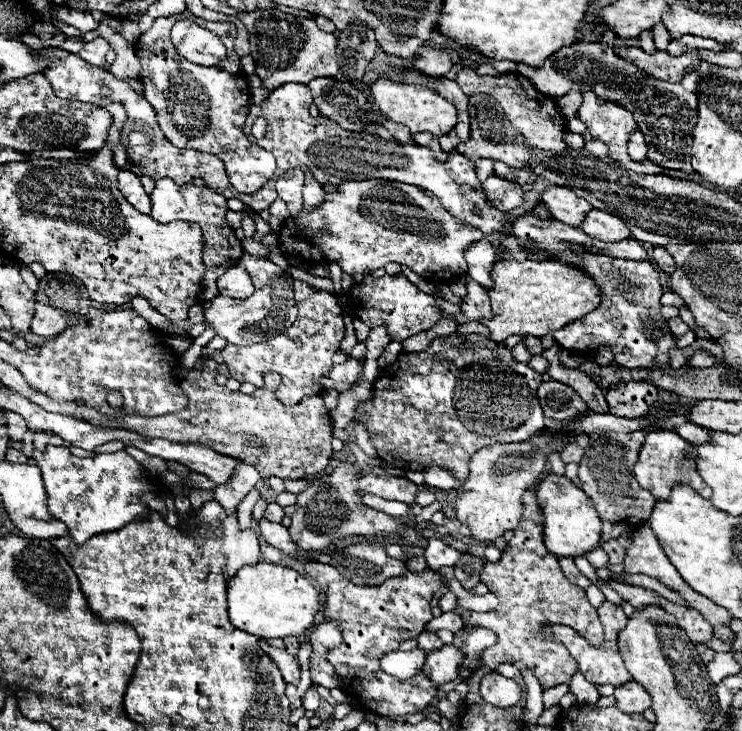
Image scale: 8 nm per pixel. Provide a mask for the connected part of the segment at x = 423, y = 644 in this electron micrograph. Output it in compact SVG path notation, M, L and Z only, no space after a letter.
M423 632L421 636L419 636L419 648L425 652L425 654L429 654L429 652L435 652L435 650L439 650L439 648L443 648L443 642L437 638L437 634L435 632Z

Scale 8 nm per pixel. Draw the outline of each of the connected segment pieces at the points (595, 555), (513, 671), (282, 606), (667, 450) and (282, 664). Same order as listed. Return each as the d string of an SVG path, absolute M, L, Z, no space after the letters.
M593 548L591 552L585 554L585 558L587 558L587 562L589 562L595 570L603 568L603 564L607 564L607 560L609 560L609 556L603 552L603 548Z
M499 664L499 666L497 666L497 674L503 674L505 678L513 678L519 686L525 686L521 672L519 672L513 664Z
M271 562L247 564L237 570L235 576L227 580L227 600L231 624L265 640L305 634L305 630L313 628L315 614L321 608L319 592L307 578Z
M657 430L649 432L645 438L645 444L639 452L639 460L635 464L635 478L641 488L649 490L655 500L669 500L671 490L675 484L687 484L703 498L711 498L711 488L703 484L703 478L699 476L695 462L691 458L685 458L685 450L689 448L689 442L685 442L679 434L669 430Z
M261 640L261 650L265 650L269 654L269 658L273 658L275 666L281 670L283 674L283 680L289 682L289 684L299 684L299 674L301 674L301 668L299 668L299 662L297 662L297 656L289 654L285 648L275 648L275 646L269 646L265 640Z

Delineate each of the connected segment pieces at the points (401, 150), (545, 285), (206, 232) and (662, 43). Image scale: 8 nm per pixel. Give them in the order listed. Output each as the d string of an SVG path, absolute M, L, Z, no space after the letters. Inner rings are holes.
M285 84L283 88L271 92L265 102L253 104L257 106L257 114L249 114L243 126L243 132L249 142L275 152L277 176L281 176L289 168L299 166L303 168L303 172L309 170L319 184L339 186L341 182L347 180L367 180L367 178L413 184L419 186L421 190L435 194L451 216L479 228L485 236L491 236L493 240L503 240L507 236L501 232L509 232L511 224L505 222L503 212L495 210L489 204L489 200L483 198L475 166L465 156L461 154L449 156L447 162L437 162L429 148L415 144L401 144L395 138L391 138L391 134L381 126L371 128L371 134L347 132L327 118L313 118L307 110L307 100L311 100L311 92L307 92L307 86ZM259 116L267 120L267 130L261 140L257 140L251 134L251 126Z
M497 260L491 270L491 278L495 282L495 288L489 292L489 298L495 316L491 320L479 322L491 330L491 338L495 342L503 342L511 334L529 334L543 338L563 328L565 324L593 312L601 302L601 292L595 280L583 270L559 260Z
M157 180L155 182L155 190L151 194L151 202L153 202L153 210L151 216L157 222L173 222L173 220L185 220L185 222L195 222L201 226L203 230L203 262L205 262L205 276L201 280L201 292L199 292L199 300L207 302L213 300L217 296L217 278L231 268L233 264L239 262L239 258L243 256L243 248L241 242L237 240L235 232L229 228L229 224L225 222L225 214L227 214L227 200L223 196L219 196L217 192L211 192L211 188L197 188L193 184L187 184L187 188L179 188L173 180Z
M657 24L657 26L653 28L653 42L655 42L655 48L657 48L657 50L665 50L667 44L669 44L669 40L671 40L671 36L667 36L667 30L663 28L663 24Z

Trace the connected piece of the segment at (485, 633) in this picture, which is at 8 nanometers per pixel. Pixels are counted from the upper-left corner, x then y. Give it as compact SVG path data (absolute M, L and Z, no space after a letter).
M471 628L471 630L459 630L455 634L455 646L465 652L465 664L471 670L477 670L479 652L493 646L497 642L497 636L487 628Z

